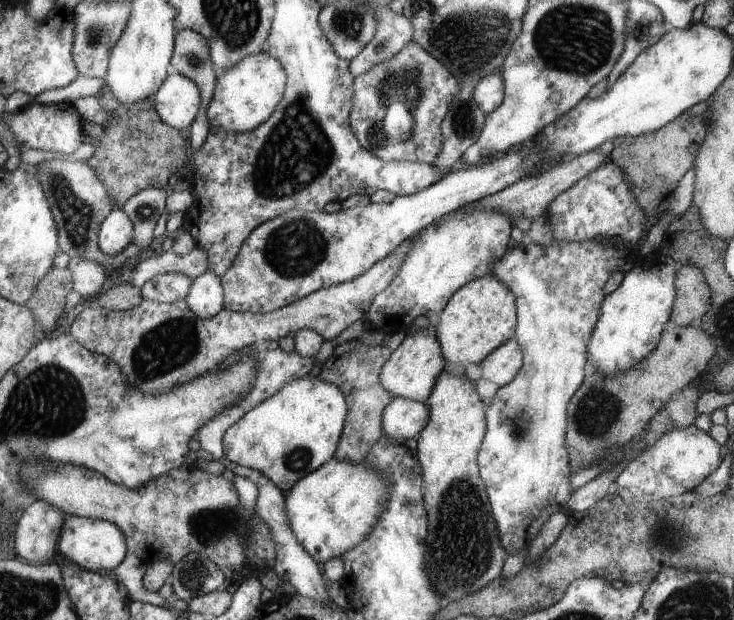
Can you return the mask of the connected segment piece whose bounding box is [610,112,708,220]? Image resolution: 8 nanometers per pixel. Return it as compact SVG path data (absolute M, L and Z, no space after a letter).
M686 112L657 131L613 140L611 160L621 165L626 176L629 176L630 184L638 188L639 203L642 203L647 211L654 212L654 220L658 220L660 214L658 204L674 192L682 176L694 166L698 151L706 138L706 126L708 122L702 115Z

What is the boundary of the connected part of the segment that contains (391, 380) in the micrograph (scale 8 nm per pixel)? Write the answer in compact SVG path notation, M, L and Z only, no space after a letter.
M420 329L415 336L407 336L392 353L381 371L381 384L394 397L425 403L433 392L436 382L444 368L441 344L434 329Z

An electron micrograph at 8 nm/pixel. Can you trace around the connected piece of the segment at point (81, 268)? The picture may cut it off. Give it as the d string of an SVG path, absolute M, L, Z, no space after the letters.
M84 257L71 258L67 267L73 274L74 291L80 293L84 301L91 302L96 298L105 279L105 268Z

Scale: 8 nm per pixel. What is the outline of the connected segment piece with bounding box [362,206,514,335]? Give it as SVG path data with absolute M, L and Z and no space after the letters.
M474 207L463 212L454 212L438 219L434 224L422 229L411 241L413 247L407 254L404 264L392 282L370 303L364 318L366 329L377 330L384 335L393 335L395 332L408 331L414 327L413 320L427 312L442 312L446 303L453 298L453 294L465 284L492 272L492 266L505 255L510 248L510 233L514 222L504 213L495 213L489 209Z

